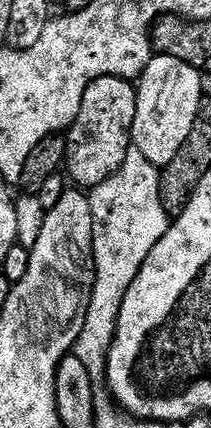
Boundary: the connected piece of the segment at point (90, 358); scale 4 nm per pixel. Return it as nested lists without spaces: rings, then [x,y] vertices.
[[[131,150],[123,157],[123,164],[119,169],[89,192],[93,214],[92,265],[95,286],[91,289],[87,317],[75,343],[73,354],[85,364],[95,378],[102,377],[107,367],[107,355],[111,349],[111,339],[115,337],[115,327],[119,321],[121,306],[125,302],[125,294],[129,286],[133,286],[133,278],[137,278],[145,258],[149,258],[153,246],[157,246],[157,242],[166,234],[169,227],[169,213],[164,210],[162,200],[155,197],[156,181],[160,175],[160,169],[154,168],[149,158],[145,158],[145,154]]]

